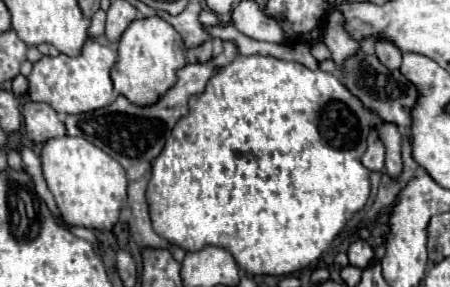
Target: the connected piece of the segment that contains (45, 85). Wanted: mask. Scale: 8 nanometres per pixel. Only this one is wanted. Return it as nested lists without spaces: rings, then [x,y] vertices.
[[[93,39],[85,41],[77,57],[69,57],[69,55],[43,57],[33,65],[33,71],[27,77],[29,79],[27,97],[31,101],[51,105],[59,115],[81,115],[81,113],[111,105],[117,99],[117,93],[109,77],[115,61],[117,61],[117,51]]]

